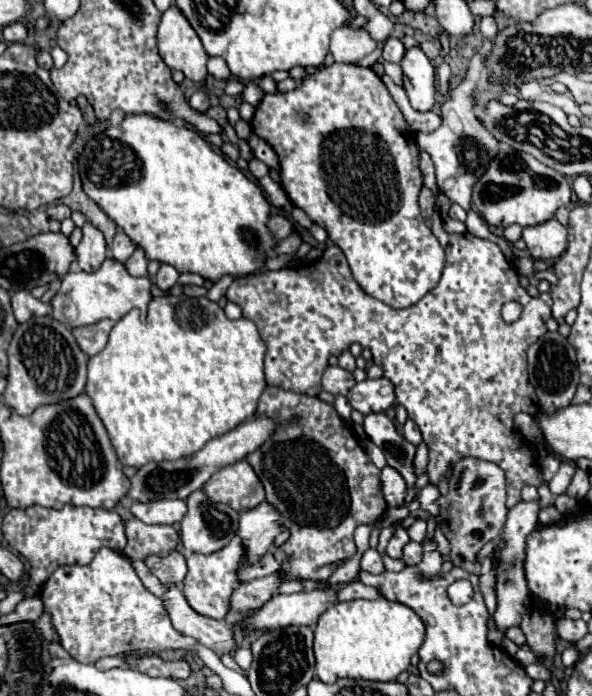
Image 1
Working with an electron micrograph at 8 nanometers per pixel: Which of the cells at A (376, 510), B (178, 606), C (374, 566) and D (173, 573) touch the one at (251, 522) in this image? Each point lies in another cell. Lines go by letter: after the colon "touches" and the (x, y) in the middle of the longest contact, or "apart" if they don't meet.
A: touches (277, 511)
B: apart
C: apart
D: apart

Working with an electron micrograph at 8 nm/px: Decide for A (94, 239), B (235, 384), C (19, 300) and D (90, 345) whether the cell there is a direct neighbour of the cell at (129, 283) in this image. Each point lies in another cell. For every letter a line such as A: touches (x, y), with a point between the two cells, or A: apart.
A: touches (91, 271)
B: touches (137, 313)
C: touches (52, 309)
D: touches (93, 323)

